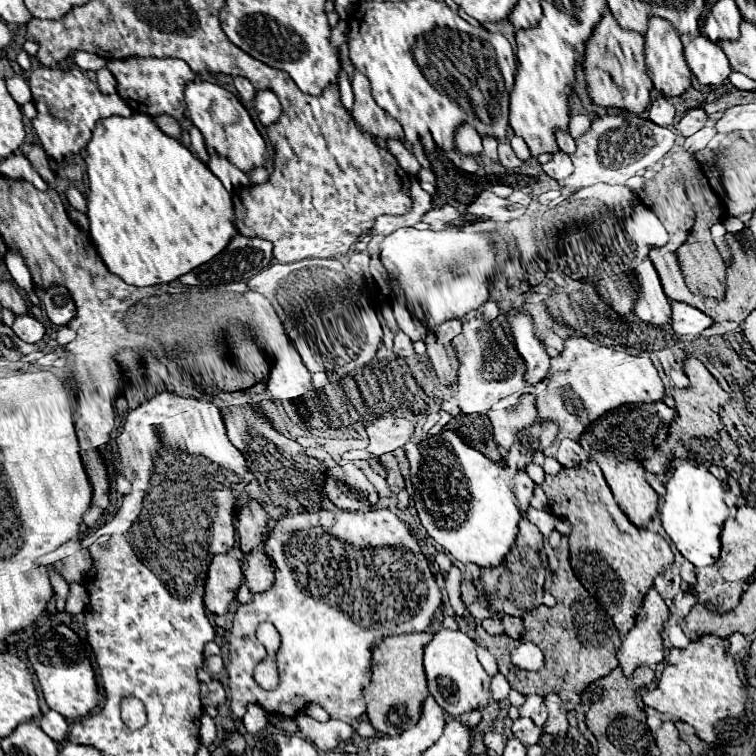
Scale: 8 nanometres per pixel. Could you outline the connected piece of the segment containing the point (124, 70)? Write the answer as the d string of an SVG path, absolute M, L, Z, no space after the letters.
M129 57L129 59L113 59L107 63L109 71L117 79L117 93L127 101L127 105L135 113L143 115L171 115L177 121L185 117L185 101L183 89L189 81L195 79L195 73L181 59L173 57Z

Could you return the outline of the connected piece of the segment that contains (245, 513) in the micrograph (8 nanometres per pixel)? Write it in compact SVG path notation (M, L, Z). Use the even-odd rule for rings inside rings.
M251 501L247 509L241 509L237 513L237 533L241 541L241 551L251 553L261 547L267 523L265 523L265 511L257 501Z

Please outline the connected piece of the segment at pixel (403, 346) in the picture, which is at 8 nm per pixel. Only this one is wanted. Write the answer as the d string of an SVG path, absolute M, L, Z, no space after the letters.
M397 331L393 351L395 351L399 357L409 357L409 355L413 355L413 341L411 341L403 331Z

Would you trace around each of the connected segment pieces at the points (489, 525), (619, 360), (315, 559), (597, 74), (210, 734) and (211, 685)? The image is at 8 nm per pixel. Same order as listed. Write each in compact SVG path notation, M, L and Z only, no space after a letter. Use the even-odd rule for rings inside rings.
M415 429L413 439L405 445L405 455L411 465L413 501L427 535L461 563L497 567L513 547L521 519L503 469L463 443L453 429L441 435Z
M569 337L565 341L565 349L551 359L551 369L543 383L545 391L537 393L539 421L559 423L559 439L569 437L573 441L577 441L583 429L599 415L625 403L661 401L665 395L659 373L647 355L633 357L619 353L615 349L589 343L585 337Z
M343 509L289 513L277 521L263 551L273 561L275 585L269 591L253 595L251 603L239 605L231 625L227 673L233 719L241 719L249 703L257 703L269 715L287 719L295 717L311 703L317 703L331 715L331 719L341 719L349 725L355 723L365 715L363 687L369 683L373 647L381 643L383 637L427 631L433 613L441 605L441 591L429 569L427 557L407 525L389 509L371 509L365 513ZM263 621L273 623L281 633L281 647L275 653L279 687L273 691L261 689L253 679L255 665L267 655L265 647L255 637L255 629Z
M609 11L601 17L591 37L585 41L585 55L581 65L585 71L587 93L595 105L609 105L627 109L631 113L643 113L647 109L653 83L647 75L643 37L635 31L623 31Z
M205 713L201 717L201 743L211 747L213 741L217 739L217 727L215 727L215 721Z
M211 679L207 683L201 683L201 703L203 703L203 707L209 707L209 705L219 707L219 705L225 703L225 699L227 699L227 693L225 693L221 681Z

